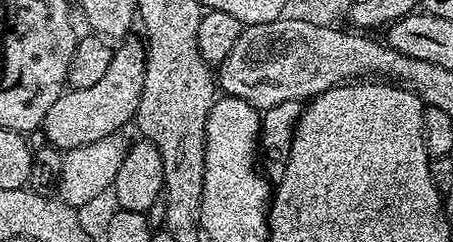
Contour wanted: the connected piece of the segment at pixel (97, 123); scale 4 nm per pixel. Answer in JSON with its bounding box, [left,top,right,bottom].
[43,38,145,150]

